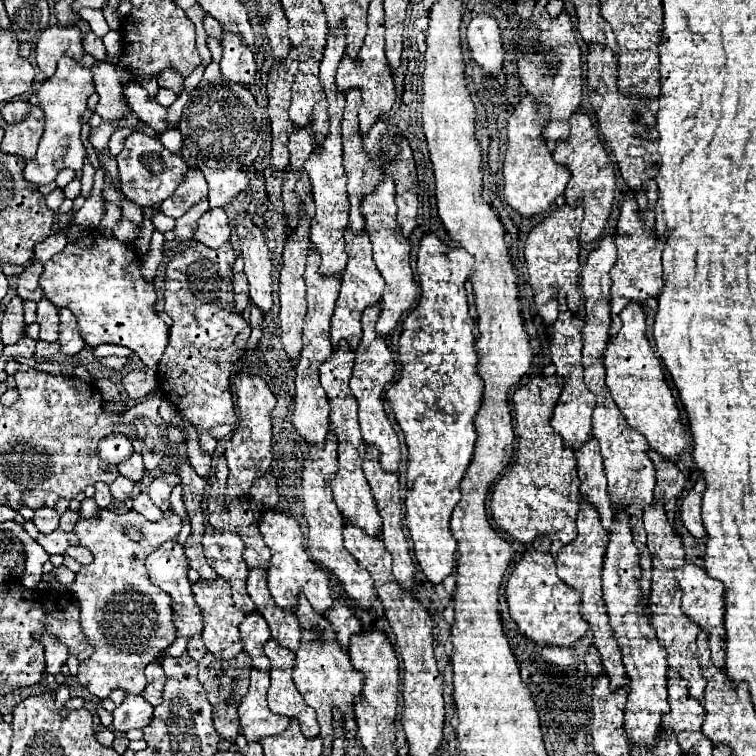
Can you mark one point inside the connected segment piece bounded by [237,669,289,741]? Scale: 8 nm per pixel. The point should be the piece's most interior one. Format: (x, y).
(257, 721)

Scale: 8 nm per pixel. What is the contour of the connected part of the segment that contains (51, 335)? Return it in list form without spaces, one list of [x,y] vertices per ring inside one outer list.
[[[43,297],[37,303],[37,323],[41,327],[41,341],[57,341],[59,335],[59,309]]]

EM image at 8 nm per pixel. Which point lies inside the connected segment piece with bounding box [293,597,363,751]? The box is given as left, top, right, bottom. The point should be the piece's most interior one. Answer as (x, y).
(323, 673)

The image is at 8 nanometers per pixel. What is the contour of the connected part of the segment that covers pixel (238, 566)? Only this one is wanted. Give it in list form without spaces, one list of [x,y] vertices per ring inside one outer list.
[[[213,527],[203,533],[203,553],[207,563],[215,569],[215,573],[231,583],[233,601],[237,609],[243,613],[251,613],[255,609],[245,583],[247,583],[247,565],[243,561],[243,541],[233,531],[217,531]]]

